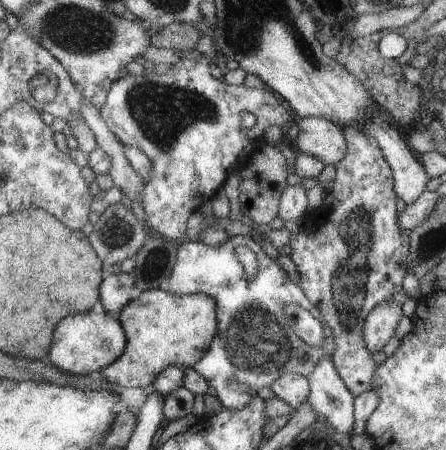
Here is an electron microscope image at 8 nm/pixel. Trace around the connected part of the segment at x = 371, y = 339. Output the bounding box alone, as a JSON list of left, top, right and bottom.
[362,290,407,354]

